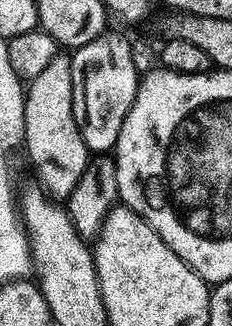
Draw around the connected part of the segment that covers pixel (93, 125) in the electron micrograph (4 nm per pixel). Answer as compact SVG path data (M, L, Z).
M107 32L77 47L70 58L76 124L87 151L98 156L113 151L120 128L124 128L124 116L128 116L138 91L140 73L132 62L131 43L130 38Z

